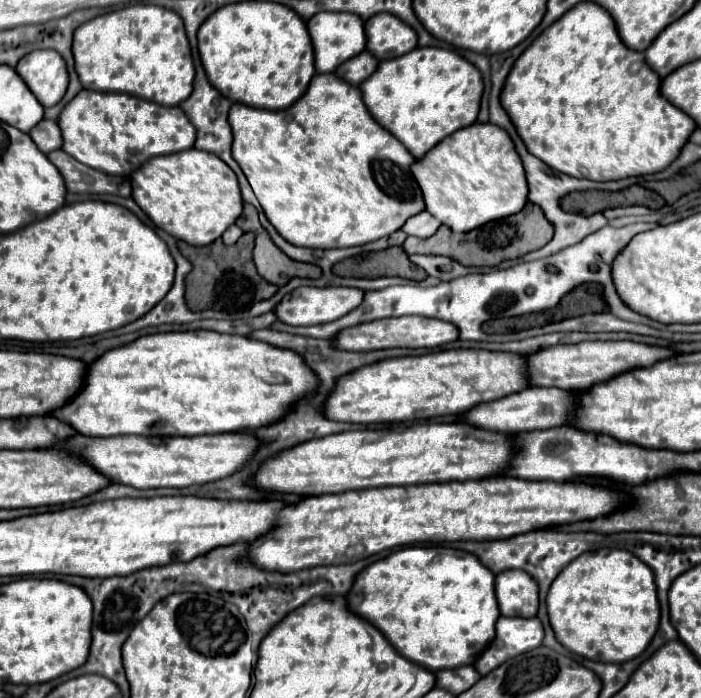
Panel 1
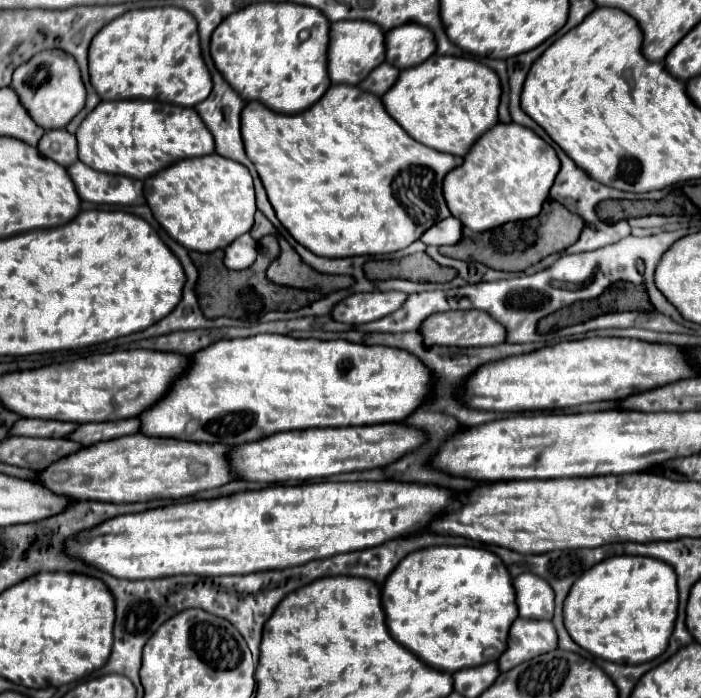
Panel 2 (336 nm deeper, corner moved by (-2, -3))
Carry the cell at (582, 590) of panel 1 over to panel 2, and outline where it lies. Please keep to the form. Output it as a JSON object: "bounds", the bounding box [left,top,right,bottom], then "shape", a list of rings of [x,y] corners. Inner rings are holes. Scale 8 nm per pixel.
{"bounds":[565,555,679,665],"shape":[[[619,555],[585,571],[571,587],[565,605],[565,627],[575,643],[595,657],[637,665],[659,657],[677,619],[679,593],[675,571],[659,559]]]}

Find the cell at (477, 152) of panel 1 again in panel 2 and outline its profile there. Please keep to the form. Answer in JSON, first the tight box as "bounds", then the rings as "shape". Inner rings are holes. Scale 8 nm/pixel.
{"bounds":[443,123,561,231],"shape":[[[499,123],[471,147],[461,167],[447,173],[443,195],[451,215],[465,227],[487,231],[509,221],[537,217],[549,197],[559,167],[561,161],[555,149],[537,133],[519,123]]]}

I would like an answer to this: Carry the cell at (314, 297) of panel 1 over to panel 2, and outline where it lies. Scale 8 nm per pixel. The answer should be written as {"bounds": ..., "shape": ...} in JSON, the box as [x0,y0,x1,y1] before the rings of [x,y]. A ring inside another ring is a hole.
{"bounds":[333,291,407,323],"shape":[[[373,291],[373,293],[355,293],[343,299],[333,309],[333,319],[341,323],[371,323],[383,319],[397,311],[407,301],[407,293],[403,291]]]}

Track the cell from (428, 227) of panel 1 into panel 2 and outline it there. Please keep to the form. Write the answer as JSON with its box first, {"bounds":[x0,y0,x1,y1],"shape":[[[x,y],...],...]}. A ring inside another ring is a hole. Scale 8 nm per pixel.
{"bounds":[421,217,463,245],"shape":[[[447,217],[439,223],[435,223],[431,229],[427,229],[421,237],[425,245],[455,245],[463,235],[463,223],[455,217]]]}

